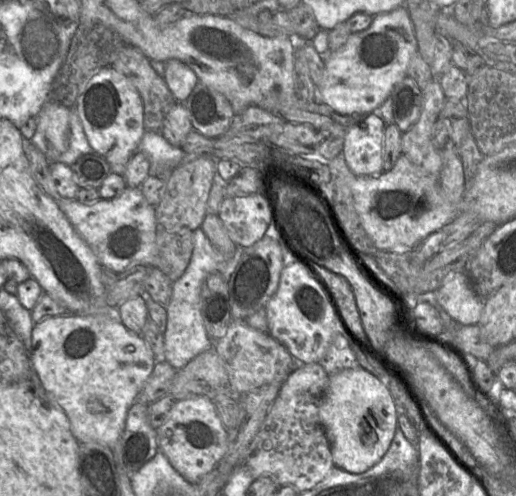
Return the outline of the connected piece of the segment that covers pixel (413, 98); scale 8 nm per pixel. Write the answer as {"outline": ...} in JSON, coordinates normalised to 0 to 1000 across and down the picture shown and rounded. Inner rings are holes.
{"outline":[[[785,153],[764,177],[762,248],[777,262],[791,264],[810,242],[820,214],[820,183],[793,153]]]}

